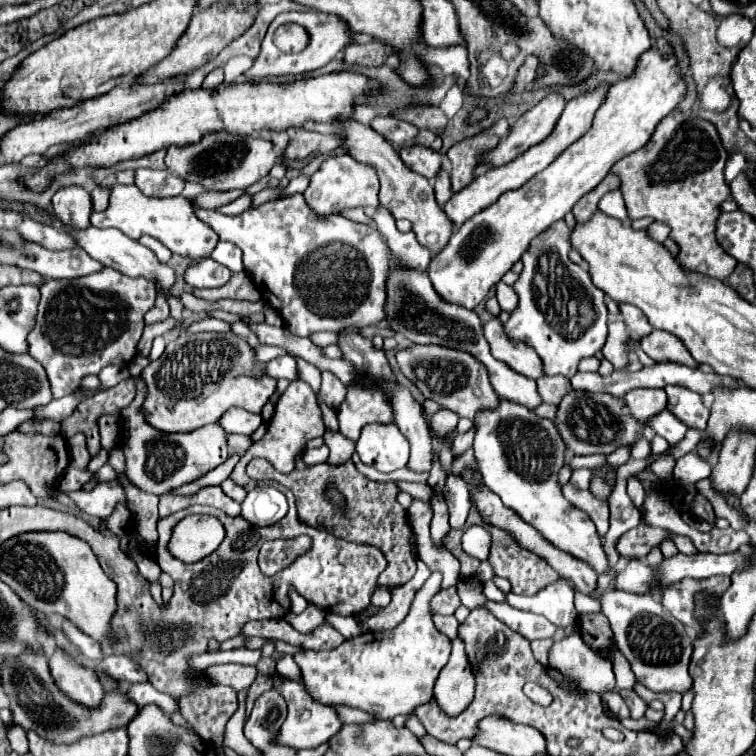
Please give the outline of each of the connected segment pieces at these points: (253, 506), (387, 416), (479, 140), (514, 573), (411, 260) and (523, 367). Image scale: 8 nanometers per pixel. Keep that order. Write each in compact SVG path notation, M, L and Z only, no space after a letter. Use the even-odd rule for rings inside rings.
M271 485L259 486L249 491L241 504L241 516L254 525L272 525L287 512L287 498Z
M348 387L346 401L338 409L338 431L356 441L360 429L368 423L392 423L392 407L382 391L368 391L368 387Z
M502 119L494 123L490 129L450 147L448 157L452 161L452 171L450 171L452 193L458 193L462 187L466 187L474 179L472 171L476 169L476 159L480 151L488 151L488 147L496 147L496 143L500 143L500 139L506 133L508 133L508 121Z
M472 503L472 507L470 507L468 523L484 525L484 527L490 531L490 535L492 535L490 561L492 561L492 565L494 565L494 569L496 569L496 575L506 577L506 579L512 583L512 593L516 593L516 595L534 595L534 593L536 593L536 591L540 591L542 587L546 587L546 585L554 583L556 579L562 579L556 571L554 571L554 579L552 579L552 567L548 569L548 563L546 563L542 557L538 557L538 555L534 555L532 551L528 551L528 549L520 547L520 545L518 545L518 541L516 541L510 533L506 533L504 529L498 529L498 527L494 529L492 525L488 525L488 523L482 519L482 515L478 513L478 509L476 509L476 505L474 505L474 503ZM548 571L550 571L550 577L548 577Z
M384 207L376 213L374 221L378 225L378 231L386 239L388 247L392 249L394 257L398 257L402 263L408 263L416 269L426 271L426 267L430 263L430 253L428 253L426 247L422 247L416 241L416 235L412 231L410 233L400 233L394 225L392 215L388 215L388 211L384 211Z
M498 317L490 319L484 325L484 337L490 343L490 353L508 363L508 367L512 367L516 373L526 375L530 379L538 379L542 377L542 367L540 367L540 357L536 353L528 353L532 351L532 347L528 347L522 341L514 341L504 333L504 325L500 323Z

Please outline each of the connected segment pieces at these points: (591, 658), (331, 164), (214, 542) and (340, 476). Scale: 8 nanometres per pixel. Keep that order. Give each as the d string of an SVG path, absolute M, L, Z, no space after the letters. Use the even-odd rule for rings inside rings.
M578 633L564 635L554 641L548 653L548 665L562 675L576 679L584 691L616 691L612 663L594 655L594 651L584 645Z
M332 155L324 159L320 169L312 175L304 197L310 207L324 217L350 207L378 207L378 187L378 175L376 171L372 171L372 167L356 163L350 155Z
M190 515L174 527L168 549L184 563L196 563L216 551L224 539L222 523L212 515Z
M252 459L248 465L248 473L256 481L278 481L284 487L288 487L296 498L298 519L310 527L324 529L340 539L354 541L354 543L368 543L378 547L388 565L384 573L378 577L380 587L392 587L398 583L406 583L408 579L408 547L396 547L396 543L408 543L408 521L406 521L406 511L400 509L396 501L396 485L390 483L376 483L370 481L368 477L360 475L354 467L352 461L346 461L340 467L328 467L326 463L318 463L312 467L306 467L304 471L294 469L292 473L284 475L278 473L266 459ZM328 485L336 485L340 493L346 497L346 509L336 511L330 503L324 499L324 491Z

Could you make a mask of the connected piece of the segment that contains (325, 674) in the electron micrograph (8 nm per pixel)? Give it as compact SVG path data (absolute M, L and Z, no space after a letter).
M428 585L416 593L410 613L396 629L380 631L380 633L372 633L372 631L362 633L354 639L344 641L340 647L332 651L306 651L300 655L294 655L294 657L304 657L304 685L308 695L322 705L356 707L376 715L378 719L408 715L412 713L412 707L418 707L418 703L426 703L428 699L432 699L434 681L438 679L440 669L448 663L448 657L450 657L450 639L442 635L432 623L432 613L426 607L426 603L430 603L432 593L428 593L426 589L432 591Z

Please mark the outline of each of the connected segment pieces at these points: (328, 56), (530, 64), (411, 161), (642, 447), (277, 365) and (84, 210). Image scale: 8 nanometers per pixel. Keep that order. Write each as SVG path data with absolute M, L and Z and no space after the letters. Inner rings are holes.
M302 11L302 13L282 13L278 15L264 41L262 41L262 49L260 49L260 55L256 57L254 65L244 73L246 79L250 81L262 81L262 79L268 79L268 77L284 77L284 75L304 75L304 73L310 73L314 69L320 69L324 67L328 61L332 61L334 57L340 55L340 51L350 43L348 39L348 27L344 21L340 21L336 15L324 15L324 13L316 13L316 11ZM282 23L298 23L306 29L308 33L308 45L300 51L300 53L282 53L280 49L276 49L272 37L274 37L274 31L282 25Z
M528 57L524 67L520 67L518 75L516 75L516 83L514 83L514 93L522 93L528 89L528 85L532 83L532 79L536 77L536 57Z
M416 143L402 147L400 157L412 171L424 175L426 179L436 177L438 171L440 171L440 155L432 149L428 149L428 147L422 147L422 145L416 145Z
M644 435L640 436L640 439L635 443L631 449L631 457L635 459L646 459L651 455L650 442Z
M290 355L274 359L272 363L266 363L264 369L266 369L266 375L272 375L276 379L298 381L298 365L296 365L296 359L292 359Z
M62 187L52 197L52 207L56 215L68 227L90 227L92 199L84 187Z

